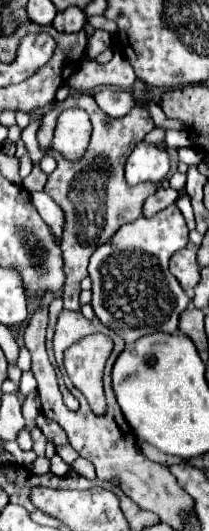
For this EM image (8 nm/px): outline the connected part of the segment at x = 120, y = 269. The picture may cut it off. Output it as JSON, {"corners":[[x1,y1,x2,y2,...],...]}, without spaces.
{"corners":[[168,206,156,218,140,216,132,224,124,224,116,236,96,248,90,258,92,308,100,322,116,330,126,344,154,332,174,334,178,318,190,298,168,270,170,256,188,244,188,226,178,206]]}

